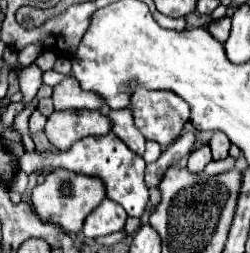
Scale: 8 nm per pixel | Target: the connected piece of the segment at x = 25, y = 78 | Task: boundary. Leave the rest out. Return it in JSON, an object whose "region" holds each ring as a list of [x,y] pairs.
{"region":[[[30,64],[30,66],[22,68],[20,74],[18,74],[18,82],[20,82],[20,90],[24,92],[22,102],[28,104],[36,96],[38,88],[42,86],[42,70],[36,64]]]}

